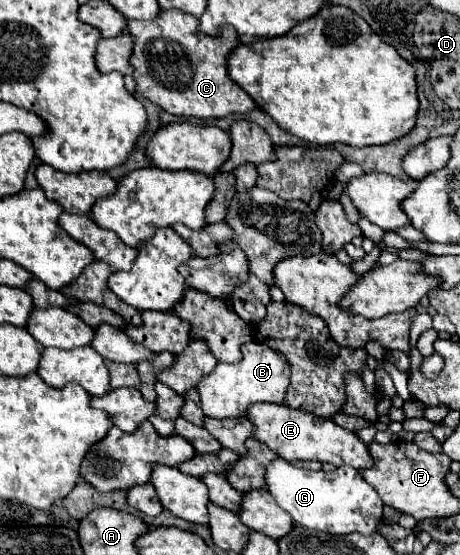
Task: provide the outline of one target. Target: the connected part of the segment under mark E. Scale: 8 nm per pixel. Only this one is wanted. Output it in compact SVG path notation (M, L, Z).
M251 404L247 410L247 418L253 424L253 438L267 444L279 458L287 462L295 460L317 460L329 462L335 466L353 466L357 470L373 466L373 458L369 458L367 444L363 444L353 432L337 426L329 418L317 418L309 412L289 408L285 404Z

